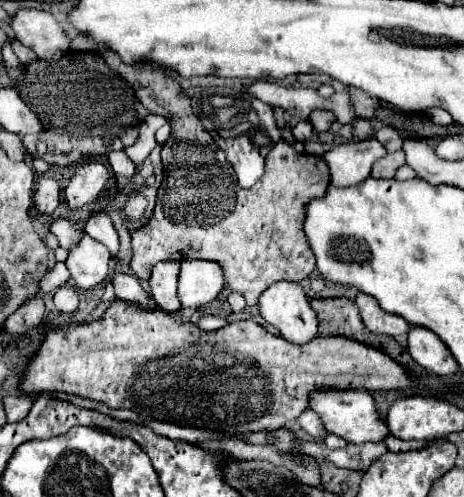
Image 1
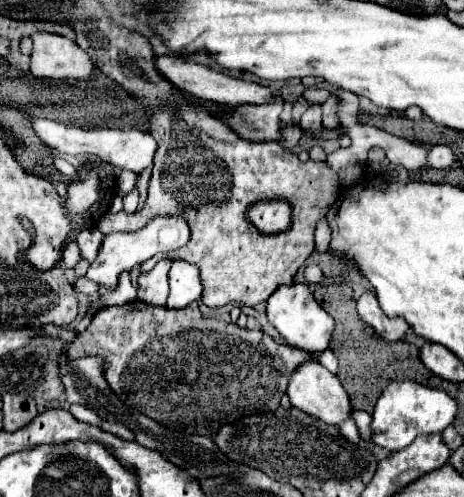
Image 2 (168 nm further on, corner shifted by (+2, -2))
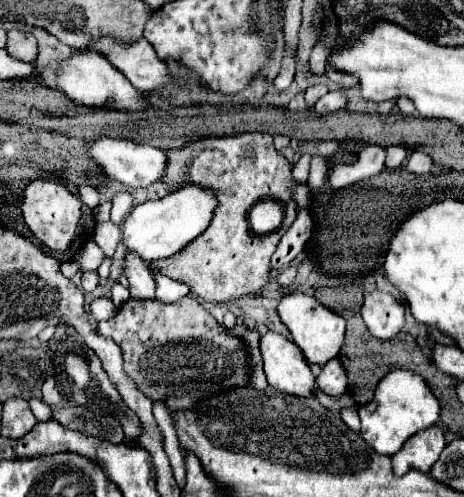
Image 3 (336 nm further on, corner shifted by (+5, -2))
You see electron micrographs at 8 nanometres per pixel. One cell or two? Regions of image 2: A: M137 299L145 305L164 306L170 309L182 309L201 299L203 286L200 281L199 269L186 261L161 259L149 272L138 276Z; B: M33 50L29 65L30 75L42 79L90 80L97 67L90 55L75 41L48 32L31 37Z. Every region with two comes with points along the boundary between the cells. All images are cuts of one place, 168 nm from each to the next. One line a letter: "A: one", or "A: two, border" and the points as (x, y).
A: two, border (173, 261), (168, 271), (168, 293), (165, 301), (167, 306)
B: one

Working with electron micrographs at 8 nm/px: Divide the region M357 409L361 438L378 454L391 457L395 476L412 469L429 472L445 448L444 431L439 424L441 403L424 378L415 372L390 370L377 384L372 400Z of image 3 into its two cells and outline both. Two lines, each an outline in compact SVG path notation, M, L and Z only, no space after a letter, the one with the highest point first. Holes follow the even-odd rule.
M406 369L390 370L377 384L374 397L367 404L358 405L360 436L378 454L393 456L409 438L438 425L442 407L436 394L421 375Z
M440 424L421 430L391 457L392 472L401 476L409 470L430 471L446 445L444 431Z

